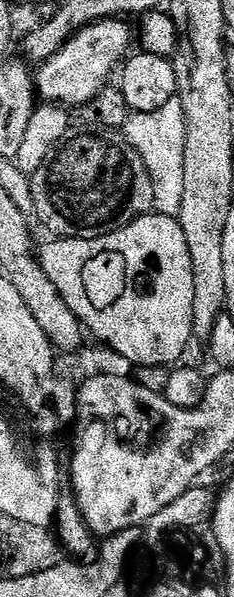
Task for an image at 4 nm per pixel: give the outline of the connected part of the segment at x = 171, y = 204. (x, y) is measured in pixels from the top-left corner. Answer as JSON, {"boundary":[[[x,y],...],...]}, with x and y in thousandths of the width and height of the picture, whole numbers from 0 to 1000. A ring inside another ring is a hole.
{"boundary":[[[765,162],[726,168],[675,188],[551,189],[547,204],[521,213],[543,243],[590,255],[607,275],[624,275],[658,315],[662,350],[688,358],[765,360],[786,320],[786,283],[795,281],[795,228],[803,209],[786,178]]]}

